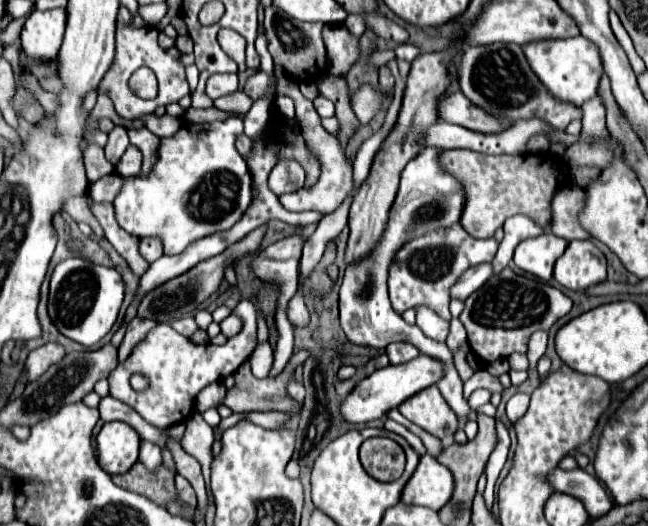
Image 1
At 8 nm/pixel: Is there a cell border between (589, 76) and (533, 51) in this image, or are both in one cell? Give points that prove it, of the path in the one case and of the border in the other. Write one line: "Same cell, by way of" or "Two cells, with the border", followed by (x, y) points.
Same cell, by way of (587, 77), (567, 85), (556, 79)

